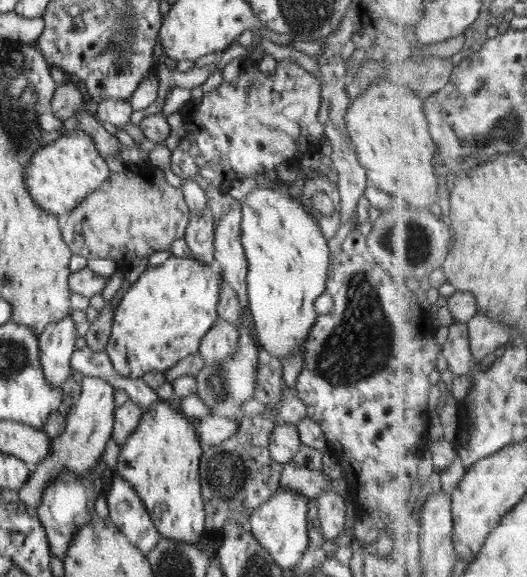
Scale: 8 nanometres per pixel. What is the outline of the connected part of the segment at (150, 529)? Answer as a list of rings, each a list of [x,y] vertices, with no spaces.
[[[116,476],[110,484],[106,499],[108,516],[119,532],[144,553],[153,550],[162,536],[136,490],[122,477]]]

